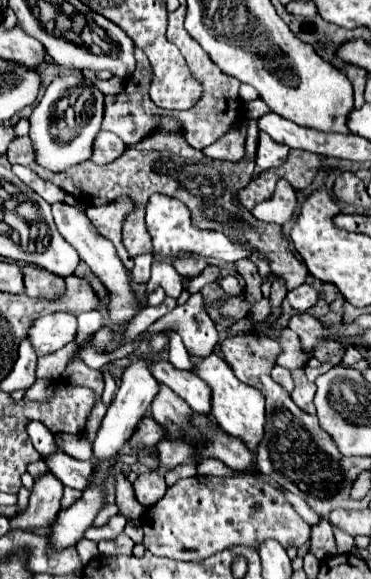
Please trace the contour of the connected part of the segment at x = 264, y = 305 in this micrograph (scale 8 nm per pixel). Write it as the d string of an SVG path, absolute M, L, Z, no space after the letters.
M262 298L260 302L256 302L252 306L252 318L254 320L264 320L268 314L270 314L270 302L266 298Z

